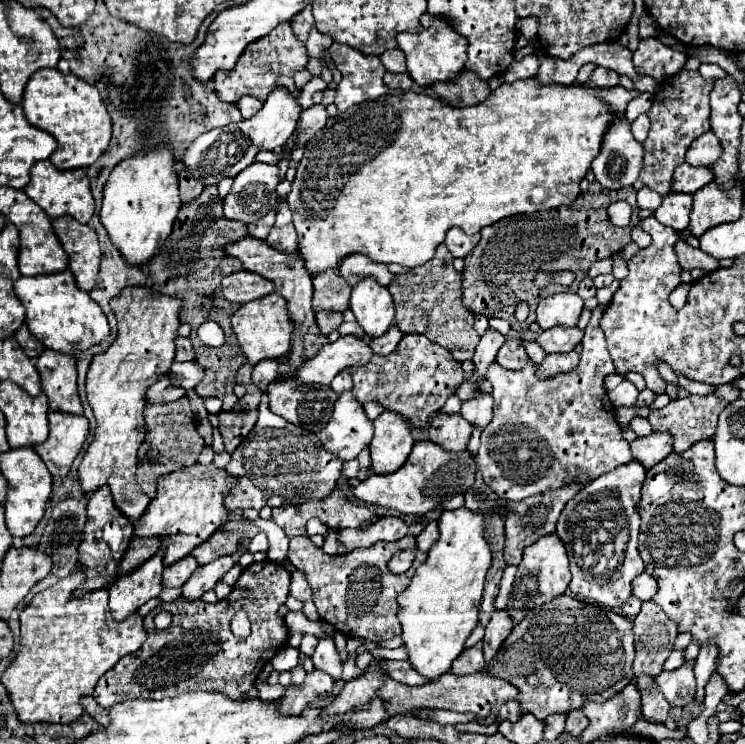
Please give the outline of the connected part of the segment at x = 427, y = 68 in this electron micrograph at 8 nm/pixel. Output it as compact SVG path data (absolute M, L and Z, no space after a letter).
M424 15L422 21L428 27L418 35L400 33L398 35L398 47L406 53L408 75L420 87L428 87L428 85L432 85L436 81L450 81L464 69L468 39L462 39L462 35L452 27L450 19L444 19L442 15Z

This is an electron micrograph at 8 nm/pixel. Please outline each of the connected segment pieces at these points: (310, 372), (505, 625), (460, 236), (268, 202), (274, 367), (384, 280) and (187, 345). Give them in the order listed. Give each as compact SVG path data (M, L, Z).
M356 335L340 337L334 343L324 345L314 359L308 359L296 373L298 383L308 385L330 385L336 373L346 367L356 367L368 363L374 355L370 343Z
M500 609L500 611L492 613L492 619L486 625L486 635L484 635L484 657L486 657L486 663L490 663L490 659L496 655L498 645L504 643L506 635L512 631L512 627L514 627L514 623L512 623L512 617L508 615L508 611Z
M452 227L452 229L448 231L444 243L446 243L446 247L450 249L450 253L452 253L454 257L466 257L466 255L470 253L470 249L476 247L478 239L480 239L478 233L476 233L476 235L466 235L466 233L462 233L458 227Z
M254 161L250 167L234 177L230 193L224 197L224 215L228 219L244 221L246 225L260 215L278 207L276 185L280 183L278 165L264 165Z
M292 353L284 355L282 359L266 359L266 361L260 361L260 363L254 367L254 371L252 371L252 381L264 391L268 383L272 383L274 379L280 377L278 367L284 365L284 363L288 363L288 361L290 361L290 355L292 355Z
M360 253L346 255L338 263L336 271L342 279L348 281L348 285L358 283L358 279L364 279L366 275L374 275L378 279L378 283L382 283L382 285L388 285L392 281L392 273L382 263L376 263L376 261L368 259L366 255L360 255Z
M178 337L176 341L176 361L192 361L194 359L194 347L188 339Z

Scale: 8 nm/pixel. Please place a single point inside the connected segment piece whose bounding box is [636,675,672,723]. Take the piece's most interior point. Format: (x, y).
(655, 707)

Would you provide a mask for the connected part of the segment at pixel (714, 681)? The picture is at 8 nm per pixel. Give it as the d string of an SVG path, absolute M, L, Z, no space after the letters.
M712 675L712 677L710 677L710 683L706 685L706 699L704 699L704 711L702 711L702 717L704 717L704 719L708 719L708 717L714 715L718 703L722 701L722 697L724 697L726 693L728 693L726 683L724 683L720 677Z

